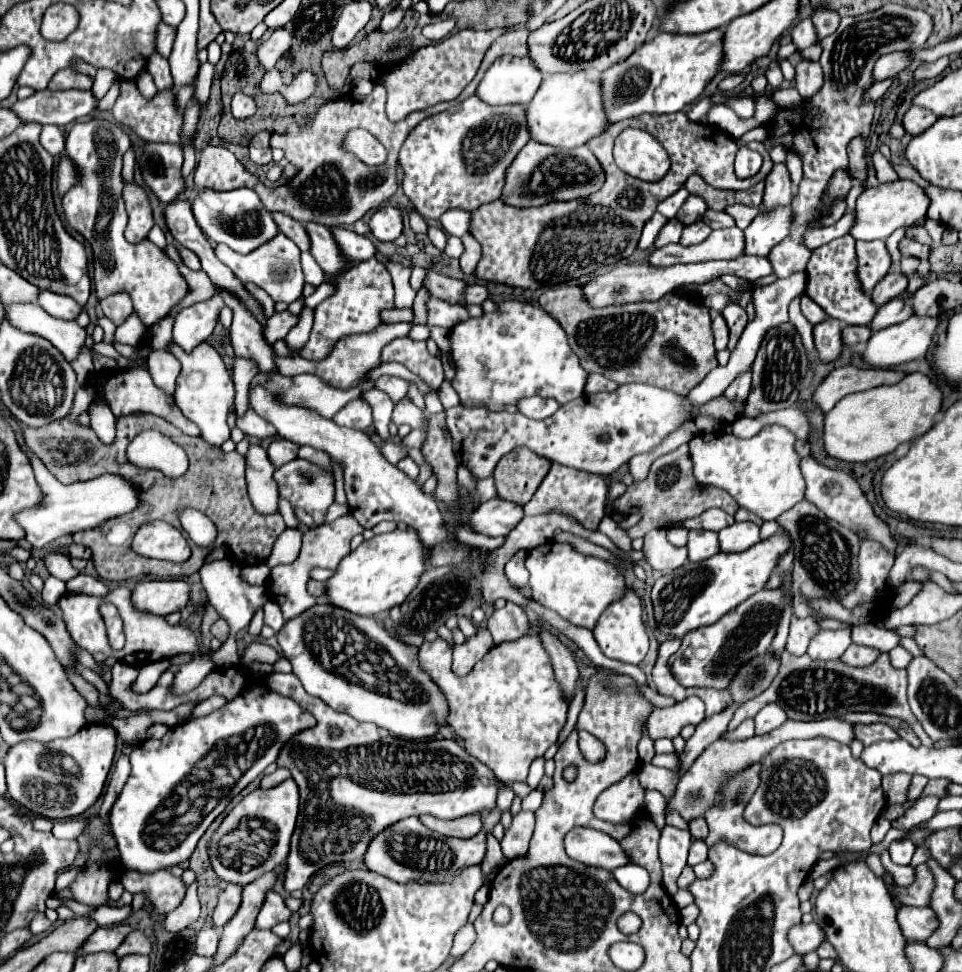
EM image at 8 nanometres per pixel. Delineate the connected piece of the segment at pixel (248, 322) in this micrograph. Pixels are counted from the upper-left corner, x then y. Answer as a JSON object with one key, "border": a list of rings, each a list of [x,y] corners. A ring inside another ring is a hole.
{"border":[[[215,287],[215,295],[221,295],[225,305],[233,311],[233,325],[229,331],[229,339],[231,339],[235,355],[255,359],[259,363],[259,371],[263,371],[263,373],[275,369],[273,349],[263,339],[259,321],[255,321],[255,317],[251,317],[251,311],[247,307],[243,307],[243,301],[237,301],[237,297],[233,293],[227,293],[219,287]]]}

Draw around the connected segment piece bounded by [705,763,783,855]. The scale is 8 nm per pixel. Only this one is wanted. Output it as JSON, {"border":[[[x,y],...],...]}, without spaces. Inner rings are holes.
{"border":[[[759,763],[753,765],[753,767],[749,767],[749,769],[745,769],[743,773],[739,773],[739,777],[733,777],[731,781],[727,781],[727,787],[721,789],[721,793],[723,793],[721,805],[715,807],[715,809],[711,809],[711,811],[705,815],[705,821],[709,823],[709,837],[705,839],[705,843],[707,843],[709,847],[715,845],[715,843],[719,843],[719,841],[723,841],[723,843],[729,843],[729,845],[733,845],[733,847],[737,847],[737,849],[741,849],[741,851],[747,851],[747,853],[769,855],[769,853],[773,853],[773,851],[781,845],[783,830],[779,825],[767,824],[753,827],[753,825],[749,825],[749,823],[741,817],[741,813],[743,813],[747,801],[751,799],[751,795],[755,793],[755,789],[757,789],[757,785],[759,785],[759,769],[761,769]]]}

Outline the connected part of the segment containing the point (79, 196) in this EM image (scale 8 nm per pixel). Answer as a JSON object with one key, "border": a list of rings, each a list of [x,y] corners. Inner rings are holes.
{"border":[[[93,119],[87,123],[77,123],[67,135],[67,157],[71,159],[77,173],[77,185],[73,185],[63,195],[63,209],[67,223],[79,231],[93,247],[95,255],[95,291],[103,299],[107,295],[127,291],[133,301],[133,309],[139,319],[151,327],[181,299],[189,293],[185,277],[179,273],[177,265],[161,253],[151,241],[141,241],[137,245],[123,237],[125,231],[125,205],[123,205],[123,155],[129,149],[129,137],[121,125],[107,119]]]}

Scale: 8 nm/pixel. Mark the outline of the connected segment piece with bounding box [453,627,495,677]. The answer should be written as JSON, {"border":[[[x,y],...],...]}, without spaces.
{"border":[[[479,627],[479,633],[475,637],[469,637],[467,643],[463,645],[455,645],[453,649],[453,671],[461,677],[461,675],[467,675],[473,665],[485,657],[487,651],[491,651],[495,647],[493,639],[491,639],[491,633],[487,633],[487,629]]]}

